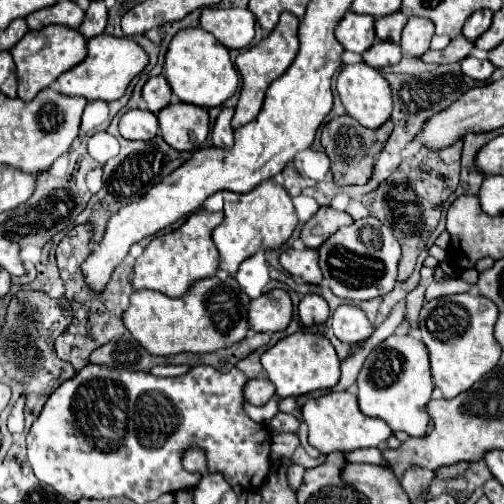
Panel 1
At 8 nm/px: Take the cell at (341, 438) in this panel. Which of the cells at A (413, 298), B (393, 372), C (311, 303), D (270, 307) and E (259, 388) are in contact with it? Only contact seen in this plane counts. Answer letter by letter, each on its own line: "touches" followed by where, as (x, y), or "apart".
A: apart
B: touches (371, 416)
C: apart
D: apart
E: apart

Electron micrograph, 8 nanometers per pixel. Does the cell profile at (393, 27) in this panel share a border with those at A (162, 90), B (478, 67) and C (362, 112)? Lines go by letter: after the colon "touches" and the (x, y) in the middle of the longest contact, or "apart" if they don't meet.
A: apart
B: apart
C: apart

